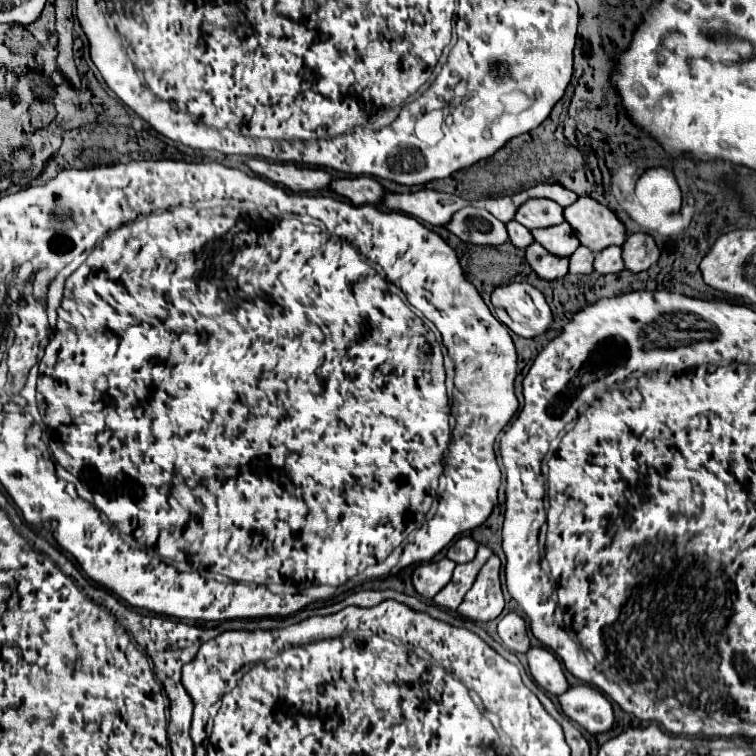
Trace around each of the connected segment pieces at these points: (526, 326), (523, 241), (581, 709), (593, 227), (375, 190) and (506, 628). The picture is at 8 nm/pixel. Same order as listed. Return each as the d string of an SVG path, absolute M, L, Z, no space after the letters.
M506 284L492 292L494 316L514 334L534 338L548 330L552 312L540 290L530 284Z
M510 222L506 224L508 228L508 236L510 236L510 242L516 246L516 248L528 248L530 244L534 244L534 238L530 234L530 230L518 222Z
M588 684L568 688L558 696L564 714L586 728L590 734L608 732L614 724L614 712L608 698Z
M580 196L572 206L564 208L564 218L574 228L580 244L590 248L592 252L600 252L600 250L604 250L608 246L622 246L626 242L626 238L628 238L624 222L608 206L596 202L590 196Z
M356 176L356 178L340 178L340 180L332 180L330 188L342 196L346 196L348 200L352 200L354 204L380 204L382 196L386 194L386 188L370 178L370 176Z
M510 612L500 620L498 636L502 638L504 646L512 652L528 652L528 648L530 648L530 638L526 634L526 624L516 612Z

